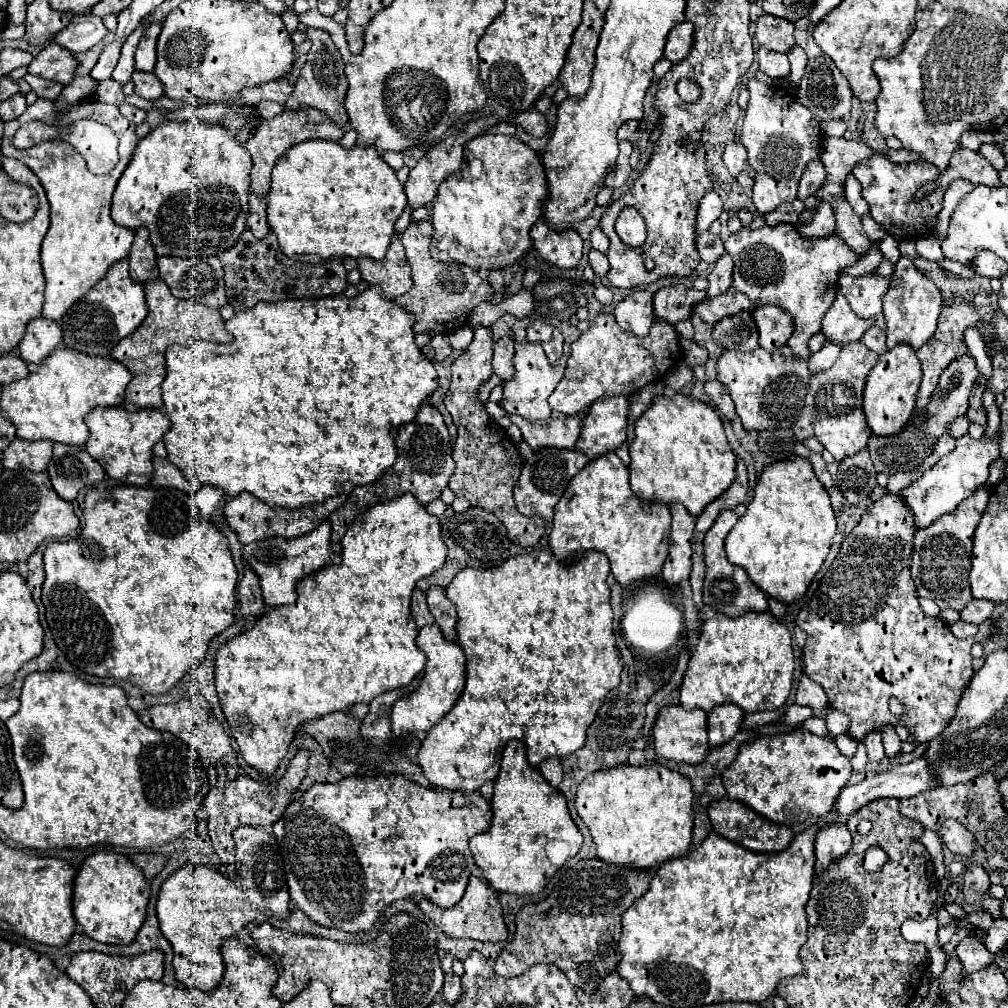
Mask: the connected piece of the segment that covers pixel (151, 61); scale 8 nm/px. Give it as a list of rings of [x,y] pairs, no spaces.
[[[152,22],[140,42],[138,42],[138,48],[136,48],[136,70],[144,70],[144,72],[152,72],[154,70],[154,64],[156,64],[156,40],[158,40],[158,34],[162,30],[162,24],[160,22]]]

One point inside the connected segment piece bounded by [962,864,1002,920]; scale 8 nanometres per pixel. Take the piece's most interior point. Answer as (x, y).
(975, 884)

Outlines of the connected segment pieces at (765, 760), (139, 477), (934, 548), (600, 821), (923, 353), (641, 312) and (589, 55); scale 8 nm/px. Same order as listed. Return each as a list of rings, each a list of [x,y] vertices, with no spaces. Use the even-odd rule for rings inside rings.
[[[796,728],[792,732],[756,736],[752,742],[744,742],[736,760],[722,772],[722,782],[730,798],[748,804],[764,818],[778,824],[800,824],[808,818],[826,816],[850,774],[850,758],[838,750],[832,738]]]
[[[104,406],[94,408],[86,416],[86,424],[90,436],[86,440],[86,450],[90,456],[102,464],[110,478],[120,480],[122,484],[130,486],[148,486],[152,474],[152,446],[170,430],[170,420],[162,410],[142,408],[128,412],[124,406]],[[128,478],[128,480],[124,480]]]
[[[980,486],[974,496],[962,500],[950,514],[946,514],[946,518],[940,518],[938,522],[914,534],[914,548],[910,554],[912,580],[916,584],[918,596],[932,598],[940,606],[940,610],[954,608],[960,612],[972,600],[968,584],[972,560],[972,534],[976,530],[978,518],[982,516],[988,504],[988,496],[988,488]]]
[[[648,760],[642,766],[622,764],[610,770],[594,772],[582,781],[576,790],[576,808],[596,842],[598,858],[610,864],[626,864],[632,868],[656,868],[660,862],[684,856],[692,840],[692,782],[680,772],[662,768],[658,762]]]
[[[960,300],[946,302],[946,306],[942,308],[942,314],[938,318],[938,328],[936,328],[934,336],[930,338],[930,342],[926,342],[924,346],[920,346],[916,350],[916,354],[922,362],[922,372],[924,372],[924,378],[922,378],[922,384],[920,384],[920,390],[918,390],[918,400],[916,400],[918,410],[922,410],[926,406],[926,402],[930,400],[930,394],[932,394],[934,386],[938,384],[938,378],[940,378],[942,370],[950,364],[950,360],[968,352],[968,348],[964,344],[964,330],[970,328],[970,326],[974,326],[974,328],[980,326],[980,316],[974,312],[974,308],[970,308],[968,304],[964,304]]]
[[[638,290],[626,296],[620,304],[614,308],[616,322],[622,330],[632,332],[636,336],[646,336],[652,322],[654,322],[654,294],[648,290]]]
[[[584,2],[582,22],[572,36],[566,62],[558,76],[568,96],[582,98],[590,86],[592,68],[594,68],[594,50],[596,50],[602,26],[604,26],[604,16],[598,14],[598,8],[594,6],[594,2]]]

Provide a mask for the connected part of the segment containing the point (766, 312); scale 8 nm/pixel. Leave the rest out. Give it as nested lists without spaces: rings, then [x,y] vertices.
[[[764,304],[752,310],[752,318],[760,332],[760,346],[766,350],[774,350],[786,344],[786,338],[790,338],[794,326],[790,322],[790,316],[782,312],[778,306]]]

